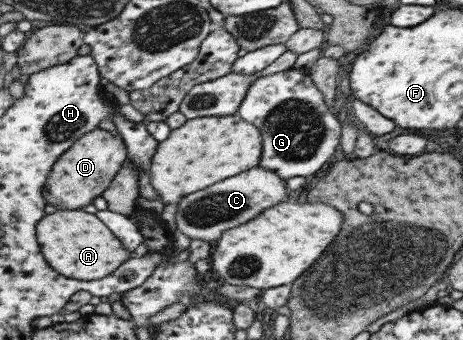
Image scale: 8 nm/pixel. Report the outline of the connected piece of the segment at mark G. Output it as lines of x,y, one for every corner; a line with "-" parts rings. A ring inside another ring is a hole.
291,67
256,77
235,112
260,131
261,154
257,167
274,171
284,181
290,177
312,177
324,163
329,163
340,141
340,122
324,103
322,92
316,88
308,71
308,67

